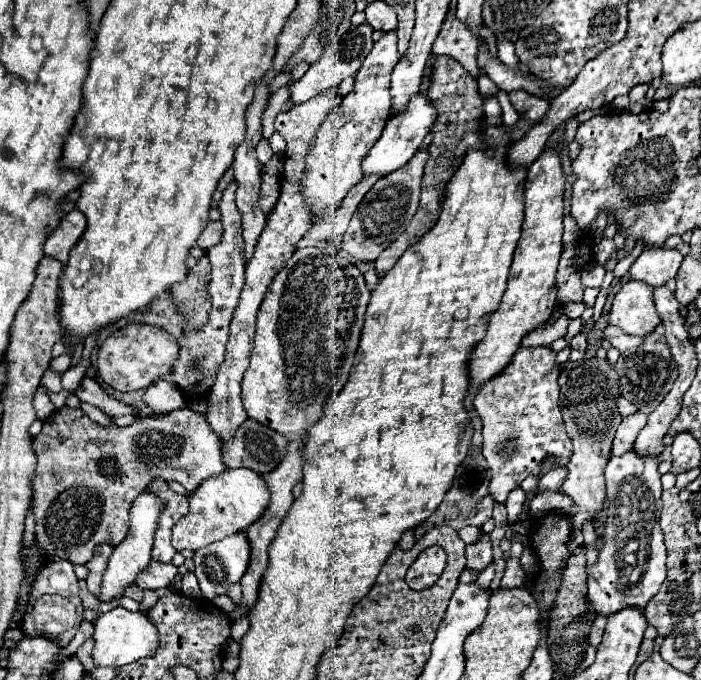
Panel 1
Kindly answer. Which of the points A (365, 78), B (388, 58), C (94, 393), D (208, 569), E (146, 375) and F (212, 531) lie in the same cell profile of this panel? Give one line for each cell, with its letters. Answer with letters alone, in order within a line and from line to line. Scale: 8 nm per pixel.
A B
C
D
E
F

